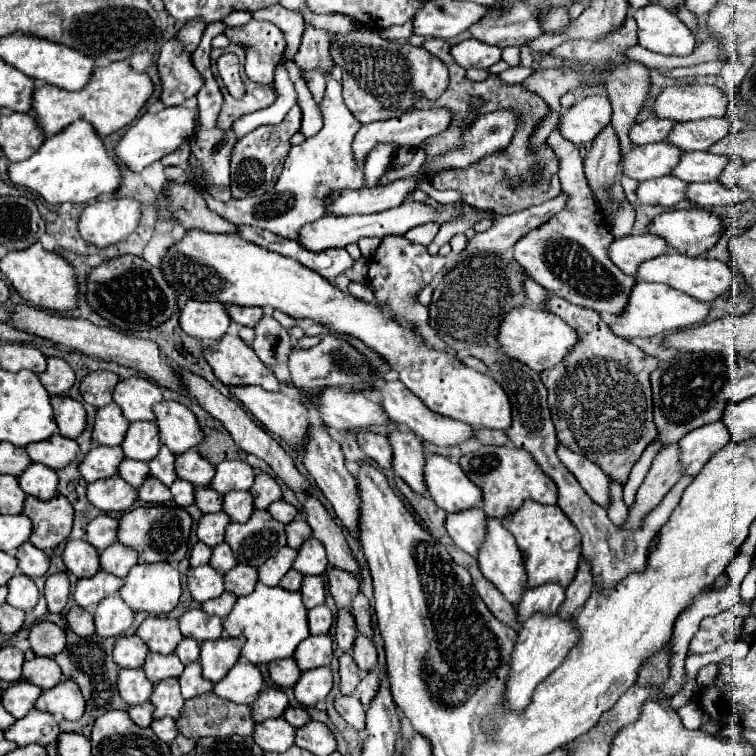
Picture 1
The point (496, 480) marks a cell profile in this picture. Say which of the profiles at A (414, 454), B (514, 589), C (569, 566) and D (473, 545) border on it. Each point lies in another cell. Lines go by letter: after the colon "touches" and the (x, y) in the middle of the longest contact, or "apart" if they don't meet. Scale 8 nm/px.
A: apart
B: touches (495, 518)
C: touches (525, 501)
D: touches (484, 511)

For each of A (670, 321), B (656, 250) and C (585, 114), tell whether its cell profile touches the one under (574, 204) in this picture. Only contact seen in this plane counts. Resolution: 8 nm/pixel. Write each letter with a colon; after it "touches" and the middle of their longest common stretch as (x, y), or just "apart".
A: touches (627, 299)
B: touches (615, 263)
C: touches (566, 138)

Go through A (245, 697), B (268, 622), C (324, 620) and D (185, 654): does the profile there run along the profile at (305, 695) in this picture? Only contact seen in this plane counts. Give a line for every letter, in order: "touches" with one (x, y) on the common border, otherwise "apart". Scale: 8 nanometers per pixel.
A: apart
B: apart
C: apart
D: apart

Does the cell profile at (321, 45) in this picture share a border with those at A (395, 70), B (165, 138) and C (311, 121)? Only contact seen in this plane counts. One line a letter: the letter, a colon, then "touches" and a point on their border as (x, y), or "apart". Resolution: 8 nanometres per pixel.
A: touches (329, 49)
B: apart
C: touches (296, 64)

